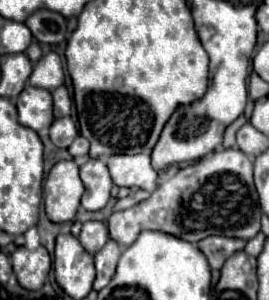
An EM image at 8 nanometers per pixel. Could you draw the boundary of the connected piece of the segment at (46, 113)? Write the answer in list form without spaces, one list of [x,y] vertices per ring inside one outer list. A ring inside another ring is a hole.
[[[27,85],[17,97],[19,123],[33,131],[45,129],[53,123],[53,101],[47,89]]]

